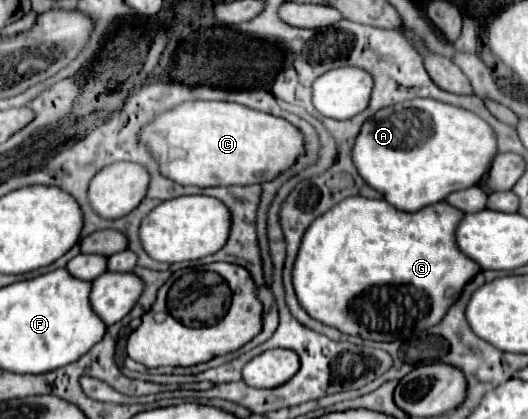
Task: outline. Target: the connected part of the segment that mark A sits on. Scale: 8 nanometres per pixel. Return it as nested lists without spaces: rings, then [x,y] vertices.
[[[435,99],[403,101],[399,103],[399,107],[395,105],[377,111],[371,119],[363,123],[363,129],[357,135],[353,147],[353,161],[367,185],[383,193],[385,201],[389,201],[393,207],[409,213],[445,201],[447,195],[451,195],[453,191],[473,187],[489,171],[495,155],[497,135],[485,119],[481,119],[473,111]]]

